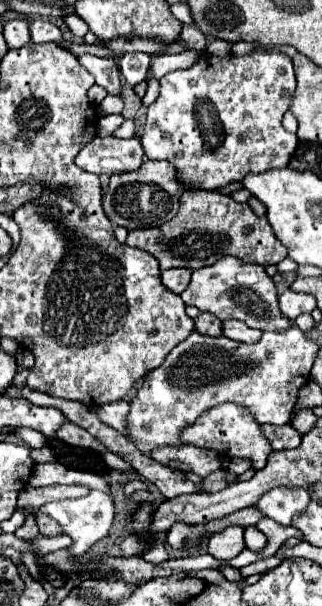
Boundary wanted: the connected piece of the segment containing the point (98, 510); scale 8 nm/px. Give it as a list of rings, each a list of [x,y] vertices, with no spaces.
[[[91,490],[89,496],[85,498],[77,498],[77,500],[57,500],[57,502],[49,502],[47,506],[43,506],[39,512],[49,514],[51,518],[55,518],[67,536],[73,538],[73,546],[69,546],[69,552],[73,556],[81,556],[85,554],[97,540],[105,538],[113,526],[113,500],[109,494],[99,492],[99,490]]]

